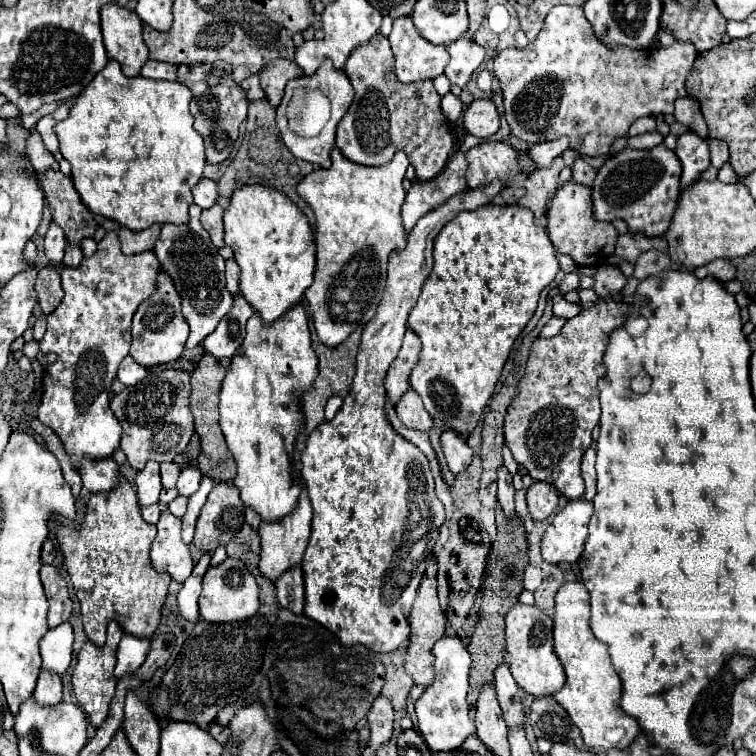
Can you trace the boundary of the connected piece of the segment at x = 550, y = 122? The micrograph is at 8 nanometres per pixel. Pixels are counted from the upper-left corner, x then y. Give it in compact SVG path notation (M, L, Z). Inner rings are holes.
M555 6L537 36L527 48L507 48L493 58L493 72L503 90L505 118L513 136L527 144L569 138L569 148L579 156L603 156L609 152L615 138L627 136L629 126L643 116L655 116L659 112L673 114L677 98L689 96L685 78L697 60L697 50L691 42L675 40L671 46L657 50L633 50L627 46L603 44L581 8Z

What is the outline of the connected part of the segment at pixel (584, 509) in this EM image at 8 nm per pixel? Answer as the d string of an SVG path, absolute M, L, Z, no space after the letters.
M579 498L571 500L549 524L545 536L541 554L547 562L569 562L575 564L583 550L589 536L589 520L593 516L593 504Z

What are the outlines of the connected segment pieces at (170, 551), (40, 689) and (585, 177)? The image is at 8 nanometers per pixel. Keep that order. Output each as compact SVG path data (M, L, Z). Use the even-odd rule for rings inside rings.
M169 510L161 512L157 522L157 538L151 548L151 562L159 572L171 574L173 580L185 582L193 570L189 546L181 538L181 520Z
M41 672L33 696L35 696L35 702L39 706L55 706L55 704L59 704L61 702L61 678L51 676L49 672Z
M579 158L575 164L573 164L573 182L577 182L577 184L583 184L583 186L587 186L587 188L591 188L593 186L593 180L595 180L595 174L597 174L597 170L593 170L583 158Z

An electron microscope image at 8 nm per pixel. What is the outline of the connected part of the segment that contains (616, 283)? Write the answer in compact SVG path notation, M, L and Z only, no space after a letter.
M603 264L603 268L597 268L593 278L595 278L593 290L599 296L599 300L611 298L613 294L621 292L621 288L627 284L627 278L621 274L621 270L611 264Z

